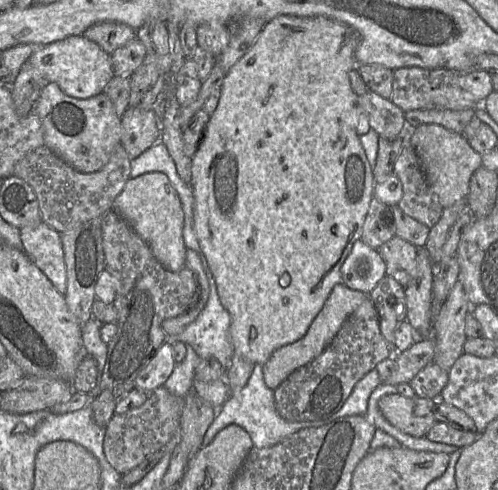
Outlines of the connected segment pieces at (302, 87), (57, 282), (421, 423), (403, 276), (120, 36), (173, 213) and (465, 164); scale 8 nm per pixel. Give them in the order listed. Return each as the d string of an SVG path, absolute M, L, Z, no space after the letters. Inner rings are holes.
M279 15L274 19L266 22L250 50L240 60L238 60L225 75L223 84L221 86L221 96L217 108L210 116L199 146L195 154L191 157L191 187L194 196L194 232L215 279L220 302L225 307L225 309L227 309L231 316L230 336L234 353L241 355L243 358L254 364L263 365L276 349L284 345L291 344L301 339L306 334L312 321L322 309L333 287L336 284L341 283L341 266L350 253L354 242L359 240L361 237L362 227L369 208L369 204L374 195L373 189L375 179L373 176L372 167L367 160L365 151L360 142L359 135L355 129L355 109L358 105L358 96L352 90L349 73L356 66L354 55L358 45L359 36L352 28L327 17L298 17L291 15Z
M42 221L35 226L21 228L20 236L25 254L47 276L57 291L64 294L67 289L67 274L61 234Z
M388 394L378 401L378 407L383 417L400 431L414 437L425 437L427 432L436 423L435 406L438 400L413 397L408 398L400 394Z
M394 235L376 250L385 262L386 275L408 286L416 274L418 248Z
M113 21L96 23L90 26L82 35L97 43L110 55L116 49L137 38L136 30L124 23Z
M155 171L131 177L114 200L113 208L149 245L166 269L177 272L186 266L184 212L177 191L164 173Z
M421 124L411 130L411 144L419 158L425 179L443 208L466 201L470 178L481 167L482 155L474 151L462 134L437 124Z

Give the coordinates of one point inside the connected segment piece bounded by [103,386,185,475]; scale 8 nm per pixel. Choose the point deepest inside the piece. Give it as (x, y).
(129, 438)

